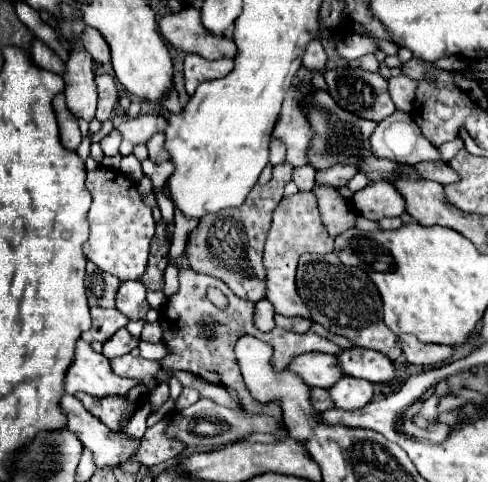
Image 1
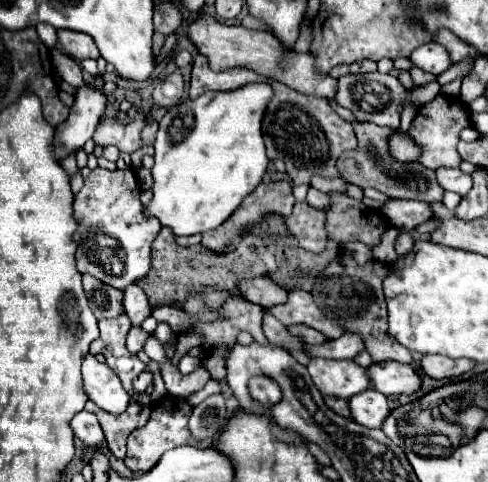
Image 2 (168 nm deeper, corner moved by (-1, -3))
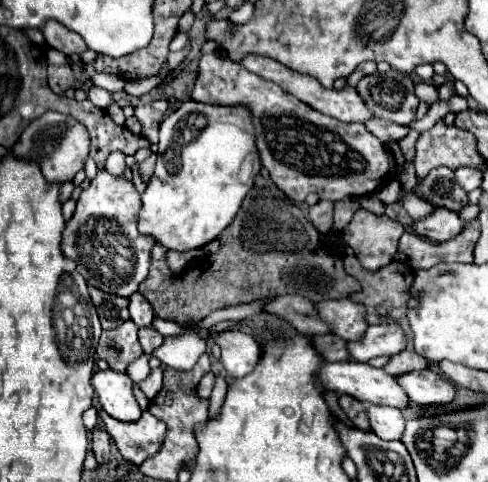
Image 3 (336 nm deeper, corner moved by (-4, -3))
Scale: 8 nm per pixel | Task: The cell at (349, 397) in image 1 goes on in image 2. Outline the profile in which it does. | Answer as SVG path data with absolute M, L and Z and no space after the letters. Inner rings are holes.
M371 388L371 392L361 392L361 396L349 398L349 406L351 418L365 428L381 428L385 418L391 414L385 394L375 388Z

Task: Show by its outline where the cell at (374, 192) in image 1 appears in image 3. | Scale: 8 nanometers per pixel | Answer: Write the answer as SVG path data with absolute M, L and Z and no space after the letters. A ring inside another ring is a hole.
M434 208L428 216L414 220L414 224L410 228L412 228L412 232L416 232L424 238L444 242L444 240L450 240L452 236L456 236L464 228L464 222L456 216L456 212L450 212L446 208Z

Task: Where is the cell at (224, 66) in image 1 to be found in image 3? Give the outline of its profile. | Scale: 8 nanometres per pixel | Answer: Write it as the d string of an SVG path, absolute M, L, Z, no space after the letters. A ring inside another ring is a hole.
M218 54L200 58L192 100L248 106L254 116L256 146L260 150L262 166L270 172L274 184L292 200L302 202L312 192L324 192L320 198L332 202L348 196L364 196L372 194L382 180L388 180L390 176L384 142L370 134L364 124L344 124L332 116L320 114L274 82L244 70L230 58Z

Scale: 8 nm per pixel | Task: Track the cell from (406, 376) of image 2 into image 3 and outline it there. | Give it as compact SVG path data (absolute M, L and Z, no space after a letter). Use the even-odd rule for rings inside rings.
M428 368L396 376L396 382L404 386L404 392L414 404L448 404L454 398L454 386Z

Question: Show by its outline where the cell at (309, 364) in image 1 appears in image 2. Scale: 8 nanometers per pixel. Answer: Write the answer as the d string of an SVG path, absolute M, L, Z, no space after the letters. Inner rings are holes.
M313 358L309 362L309 374L321 394L351 398L369 390L369 374L353 360L325 360Z

